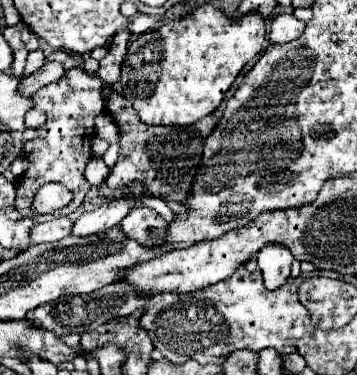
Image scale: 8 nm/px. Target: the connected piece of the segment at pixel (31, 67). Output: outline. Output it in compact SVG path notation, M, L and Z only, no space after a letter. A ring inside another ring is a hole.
M35 50L35 52L29 52L27 56L27 64L25 64L25 72L23 76L29 76L29 74L35 74L41 66L45 64L45 54L41 50Z

